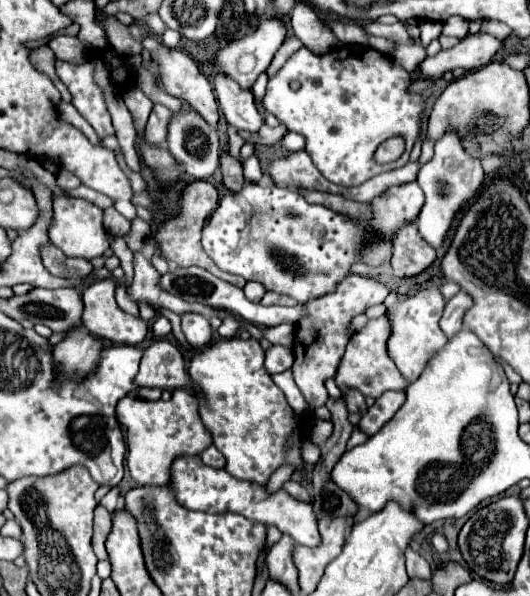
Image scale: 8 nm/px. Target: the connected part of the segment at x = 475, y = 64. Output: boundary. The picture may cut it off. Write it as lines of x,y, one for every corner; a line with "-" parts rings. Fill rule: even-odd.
471,34
449,50
441,50
435,56
425,56
425,60
419,64
419,72
431,80
439,80
445,72
455,68
469,72
489,64
501,48
501,40
489,34

